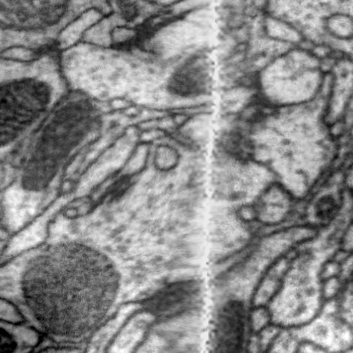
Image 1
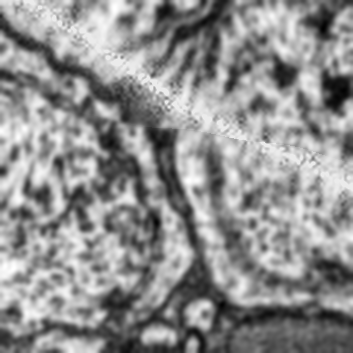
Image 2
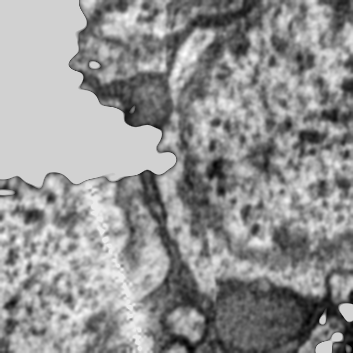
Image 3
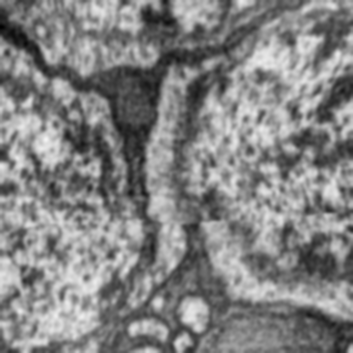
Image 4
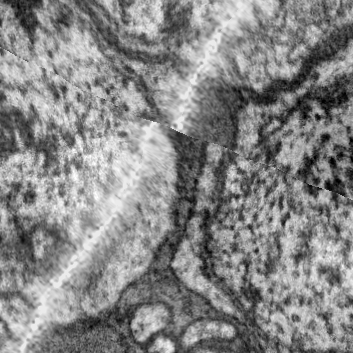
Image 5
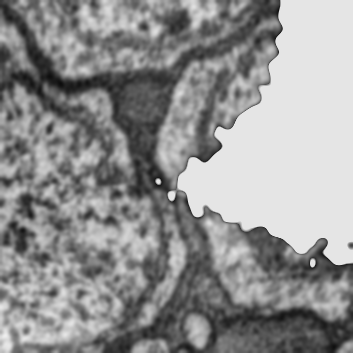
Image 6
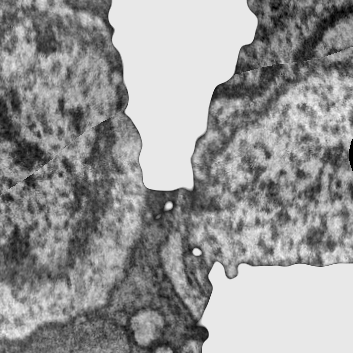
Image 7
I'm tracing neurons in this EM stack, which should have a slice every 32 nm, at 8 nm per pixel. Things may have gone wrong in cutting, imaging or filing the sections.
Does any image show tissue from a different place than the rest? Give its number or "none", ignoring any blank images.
1

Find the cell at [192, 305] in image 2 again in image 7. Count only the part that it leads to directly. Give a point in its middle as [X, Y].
[147, 324]

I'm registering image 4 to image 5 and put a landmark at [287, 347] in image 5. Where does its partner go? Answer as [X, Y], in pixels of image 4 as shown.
[75, 347]

